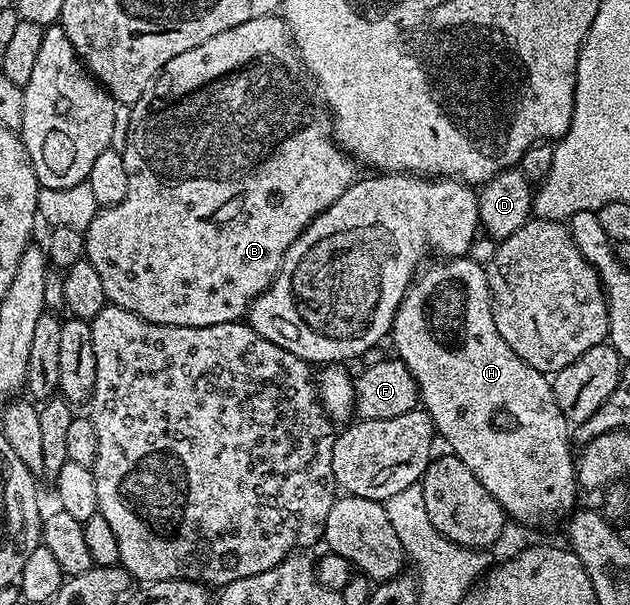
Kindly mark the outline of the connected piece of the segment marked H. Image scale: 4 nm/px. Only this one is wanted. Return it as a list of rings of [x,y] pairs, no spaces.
[[[453,256],[437,259],[437,264],[429,263],[402,298],[392,323],[390,341],[396,347],[395,355],[420,385],[423,411],[432,417],[439,439],[452,447],[449,448],[451,455],[470,466],[474,478],[490,490],[505,513],[520,524],[556,524],[560,519],[561,523],[572,515],[578,504],[576,460],[569,422],[562,410],[558,410],[551,379],[522,362],[522,358],[506,346],[506,338],[498,334],[485,265],[472,259]]]

